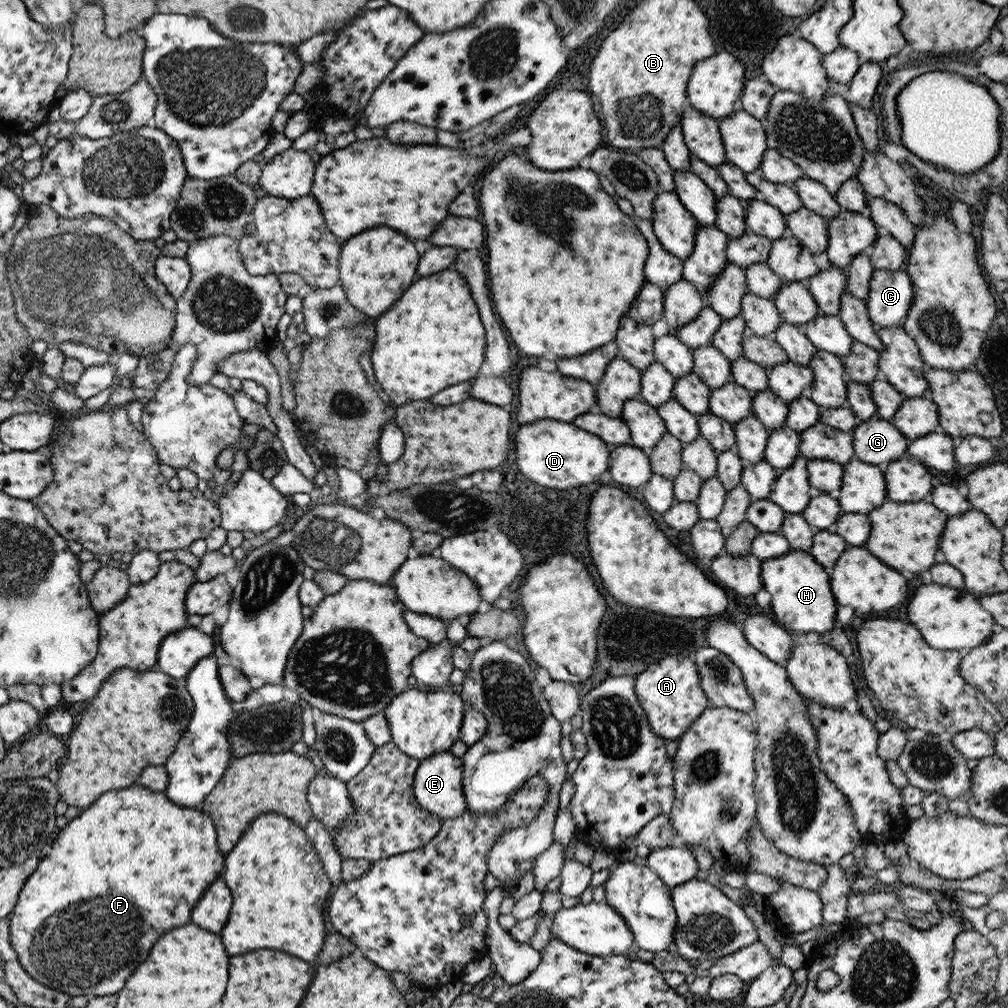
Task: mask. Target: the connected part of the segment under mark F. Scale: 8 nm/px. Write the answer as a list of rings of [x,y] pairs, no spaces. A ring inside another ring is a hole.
[[[127,786],[127,788],[123,788],[123,790],[111,790],[111,792],[100,794],[91,803],[91,806],[81,809],[77,817],[73,818],[69,824],[65,824],[65,827],[58,830],[53,836],[55,836],[55,840],[53,840],[51,852],[49,852],[45,858],[39,860],[35,870],[33,870],[33,872],[25,879],[25,882],[19,891],[17,902],[15,902],[13,910],[11,910],[10,914],[7,916],[9,919],[9,943],[11,943],[11,948],[15,950],[18,955],[21,967],[23,967],[23,969],[27,971],[27,974],[31,975],[35,981],[71,996],[79,996],[80,994],[87,997],[95,995],[103,996],[106,994],[116,993],[117,990],[121,990],[121,988],[123,988],[123,984],[125,984],[125,980],[127,980],[127,976],[129,976],[129,974],[131,974],[131,972],[133,972],[133,970],[135,970],[135,968],[137,968],[137,966],[147,958],[151,944],[153,944],[161,934],[165,934],[167,930],[171,930],[171,928],[175,928],[175,926],[181,926],[181,924],[185,924],[185,922],[189,920],[191,910],[193,910],[195,902],[198,901],[197,898],[201,898],[201,894],[205,892],[205,888],[207,888],[207,886],[209,886],[209,884],[211,884],[211,882],[221,874],[221,868],[223,868],[223,856],[221,856],[221,852],[217,850],[216,832],[211,818],[207,814],[204,814],[199,807],[182,807],[175,805],[175,803],[169,801],[169,797],[167,797],[167,795],[162,791],[151,791],[151,789],[143,788],[143,786]]]

